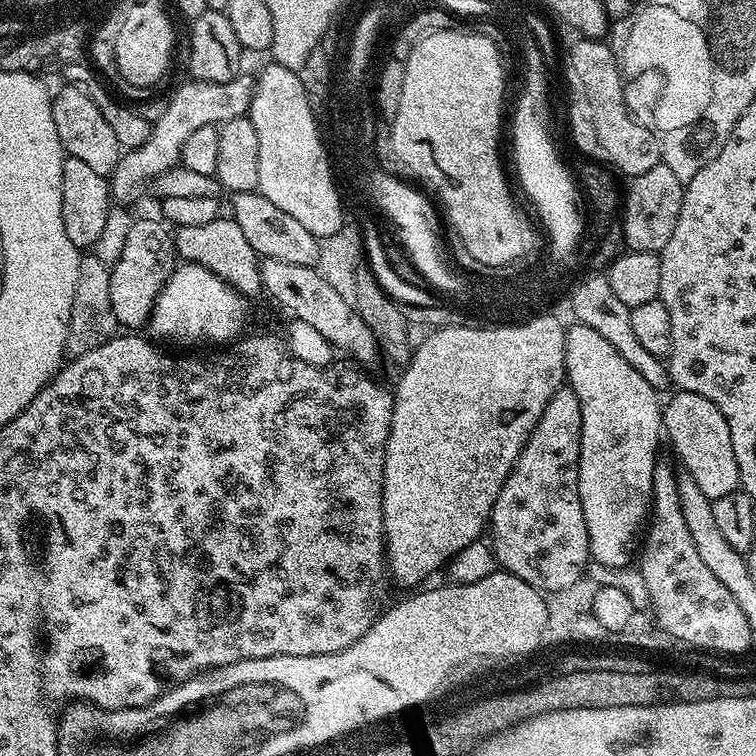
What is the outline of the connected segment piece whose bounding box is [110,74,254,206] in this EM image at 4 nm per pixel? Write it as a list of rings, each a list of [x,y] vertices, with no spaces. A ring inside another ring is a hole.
[[[238,74],[230,82],[206,82],[192,78],[189,79],[189,84],[182,85],[173,96],[169,95],[166,110],[162,110],[162,114],[156,117],[146,142],[129,147],[121,155],[116,168],[113,169],[110,175],[113,201],[120,206],[132,206],[132,203],[143,194],[146,184],[151,185],[157,176],[177,166],[182,146],[186,142],[186,138],[190,138],[190,134],[194,134],[194,130],[202,130],[202,126],[210,126],[211,124],[219,126],[226,123],[230,118],[249,115],[252,110],[254,80],[251,75],[249,77],[244,75]]]

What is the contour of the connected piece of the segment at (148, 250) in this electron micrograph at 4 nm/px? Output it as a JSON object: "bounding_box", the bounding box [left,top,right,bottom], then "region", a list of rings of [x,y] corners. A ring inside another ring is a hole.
{"bounding_box":[110,219,178,330],"region":[[[133,219],[122,254],[110,268],[110,306],[114,306],[117,325],[140,330],[152,319],[158,294],[166,286],[177,267],[178,257],[173,233],[163,219]]]}

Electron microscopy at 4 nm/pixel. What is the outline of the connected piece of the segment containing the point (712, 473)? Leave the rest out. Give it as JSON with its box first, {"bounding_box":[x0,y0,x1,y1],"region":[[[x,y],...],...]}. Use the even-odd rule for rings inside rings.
{"bounding_box":[662,390,741,501],"region":[[[679,390],[673,393],[662,408],[662,432],[680,459],[679,467],[698,482],[702,494],[712,501],[737,491],[741,487],[738,458],[734,458],[734,442],[730,442],[730,426],[726,426],[722,410],[710,398],[702,398],[702,394]]]}

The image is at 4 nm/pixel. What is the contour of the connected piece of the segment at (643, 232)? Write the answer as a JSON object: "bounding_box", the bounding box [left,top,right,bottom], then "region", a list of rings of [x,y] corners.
{"bounding_box":[622,162,685,253],"region":[[[663,162],[650,166],[650,170],[646,170],[646,174],[638,174],[631,177],[627,181],[628,193],[622,197],[622,216],[625,247],[629,251],[642,253],[660,253],[665,248],[667,242],[674,234],[674,227],[677,226],[678,214],[681,212],[682,198],[684,197],[685,181],[678,178],[678,174],[674,174],[674,170],[670,170],[670,166],[666,166]]]}

